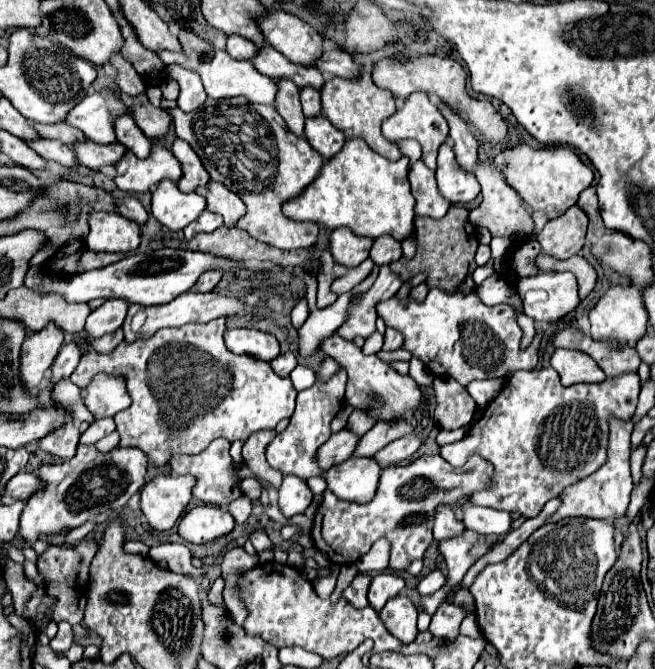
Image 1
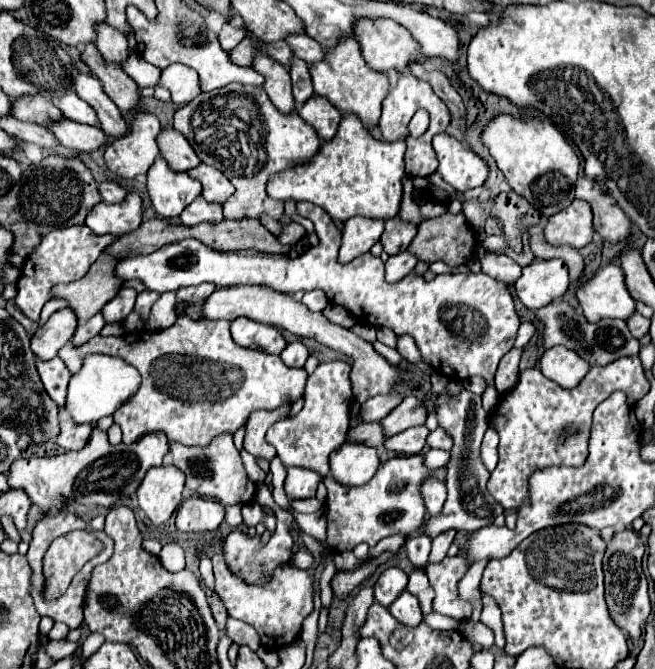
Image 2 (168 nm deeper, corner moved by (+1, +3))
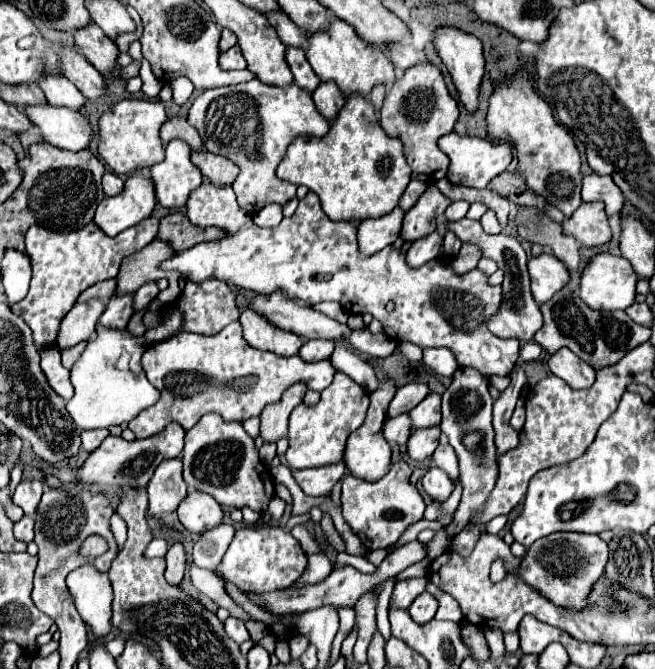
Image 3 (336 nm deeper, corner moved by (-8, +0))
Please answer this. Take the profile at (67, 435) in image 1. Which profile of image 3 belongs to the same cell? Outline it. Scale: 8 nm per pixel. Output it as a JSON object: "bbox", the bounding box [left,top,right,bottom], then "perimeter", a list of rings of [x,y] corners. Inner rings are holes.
{"bbox":[81,429,109,453],"perimeter":[[[107,429],[81,431],[81,447],[83,447],[87,453],[91,453],[91,451],[95,451],[95,449],[101,445],[101,441],[103,441],[107,435],[109,435]]]}

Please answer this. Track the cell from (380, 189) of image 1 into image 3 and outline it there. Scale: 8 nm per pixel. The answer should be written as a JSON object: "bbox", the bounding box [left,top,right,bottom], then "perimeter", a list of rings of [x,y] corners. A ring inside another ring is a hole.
{"bbox":[277,95,411,221],"perimeter":[[[351,95],[323,139],[299,137],[291,143],[277,167],[277,177],[295,185],[305,185],[317,193],[329,219],[363,221],[383,217],[399,205],[411,181],[411,167],[407,165],[403,143],[387,137],[373,105],[361,95]]]}

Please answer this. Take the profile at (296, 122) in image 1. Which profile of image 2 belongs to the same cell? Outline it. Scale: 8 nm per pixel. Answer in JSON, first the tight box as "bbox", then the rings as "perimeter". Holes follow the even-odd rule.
{"bbox":[252,54,294,112],"perimeter":[[[266,54],[254,56],[252,68],[264,76],[264,90],[268,98],[274,102],[274,106],[280,112],[292,112],[294,110],[294,96],[292,96],[292,82],[288,68],[282,68],[276,60],[270,60]]]}

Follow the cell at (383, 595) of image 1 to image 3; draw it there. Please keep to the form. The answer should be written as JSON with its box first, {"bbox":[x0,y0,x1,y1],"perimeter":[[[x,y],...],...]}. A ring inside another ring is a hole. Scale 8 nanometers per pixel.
{"bbox":[389,577,427,609],"perimeter":[[[413,577],[413,579],[397,581],[393,595],[391,595],[389,609],[407,609],[413,603],[413,599],[425,591],[425,583],[427,583],[425,577],[423,579]]]}

